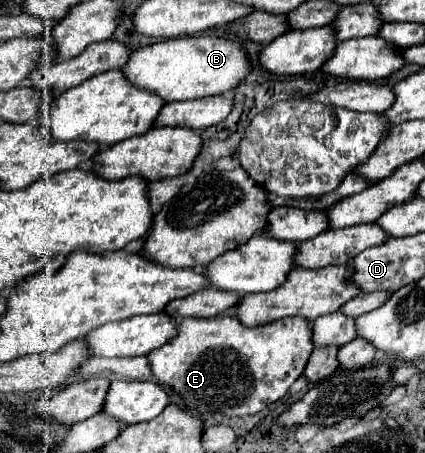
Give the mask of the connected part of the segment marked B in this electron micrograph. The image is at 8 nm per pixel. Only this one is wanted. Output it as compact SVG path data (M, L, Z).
M214 36L170 38L134 50L122 66L124 78L140 90L148 90L166 102L192 100L228 92L240 84L248 74L246 52L240 42Z

